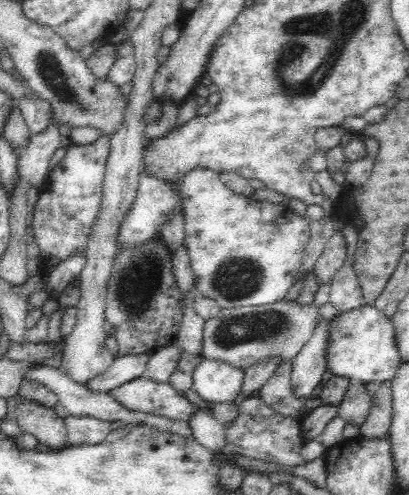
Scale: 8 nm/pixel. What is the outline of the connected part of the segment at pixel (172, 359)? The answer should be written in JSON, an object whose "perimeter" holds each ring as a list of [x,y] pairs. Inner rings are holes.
{"perimeter":[[[175,340],[150,355],[143,375],[154,382],[169,383],[174,371],[178,370],[178,362],[180,362],[180,346]]]}

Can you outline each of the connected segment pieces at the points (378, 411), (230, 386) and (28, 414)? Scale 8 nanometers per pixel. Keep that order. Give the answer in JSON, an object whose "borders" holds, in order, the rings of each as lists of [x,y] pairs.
{"borders":[[[[391,381],[379,383],[379,388],[374,392],[370,414],[359,428],[359,437],[365,440],[389,438],[393,412],[392,394]]],[[[202,359],[192,373],[191,389],[206,402],[222,404],[238,395],[243,379],[243,369],[225,362]]],[[[13,400],[12,418],[15,418],[24,434],[31,434],[48,450],[66,450],[67,430],[64,419],[54,409],[28,402]]]]}

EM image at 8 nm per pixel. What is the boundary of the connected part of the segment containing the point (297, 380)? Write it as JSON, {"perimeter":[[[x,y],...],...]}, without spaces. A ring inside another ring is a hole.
{"perimeter":[[[332,317],[318,321],[310,341],[300,350],[291,366],[294,393],[304,400],[310,397],[328,368],[328,348],[331,346],[333,325]]]}

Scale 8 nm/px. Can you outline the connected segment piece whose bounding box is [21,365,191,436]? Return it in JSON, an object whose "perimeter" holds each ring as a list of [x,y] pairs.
{"perimeter":[[[30,365],[21,376],[21,382],[24,382],[24,380],[29,380],[34,384],[49,388],[56,395],[58,405],[64,406],[68,410],[68,414],[72,416],[91,416],[92,418],[99,418],[110,422],[119,420],[124,424],[148,423],[158,427],[158,429],[166,429],[166,431],[172,431],[180,435],[191,436],[190,429],[187,427],[187,421],[172,422],[162,416],[152,416],[151,414],[142,412],[128,412],[123,406],[115,402],[111,396],[108,396],[107,392],[95,391],[82,384],[76,384],[56,365],[36,365],[35,367]]]}

